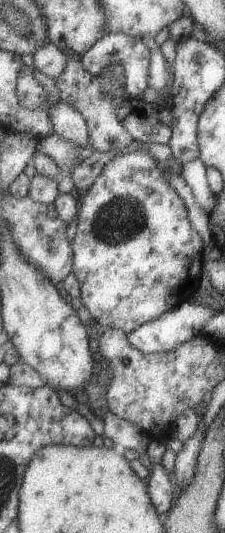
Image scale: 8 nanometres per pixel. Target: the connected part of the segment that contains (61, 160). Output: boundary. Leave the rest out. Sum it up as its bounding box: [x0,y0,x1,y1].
[33,133,93,176]

